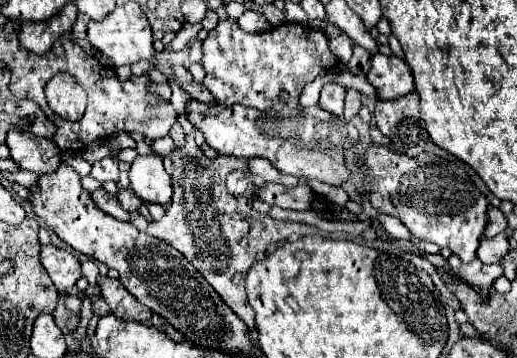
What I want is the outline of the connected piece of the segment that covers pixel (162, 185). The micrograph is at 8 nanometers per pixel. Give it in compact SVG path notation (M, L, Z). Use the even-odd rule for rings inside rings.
M149 153L145 157L137 157L131 163L129 179L133 191L145 201L145 203L159 203L167 205L171 201L171 177L163 167L163 159L155 153Z

